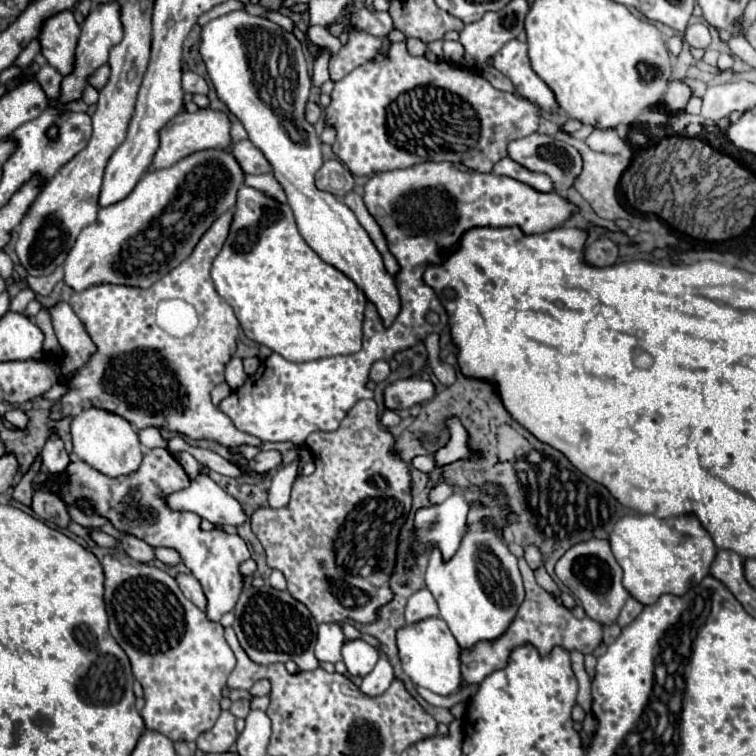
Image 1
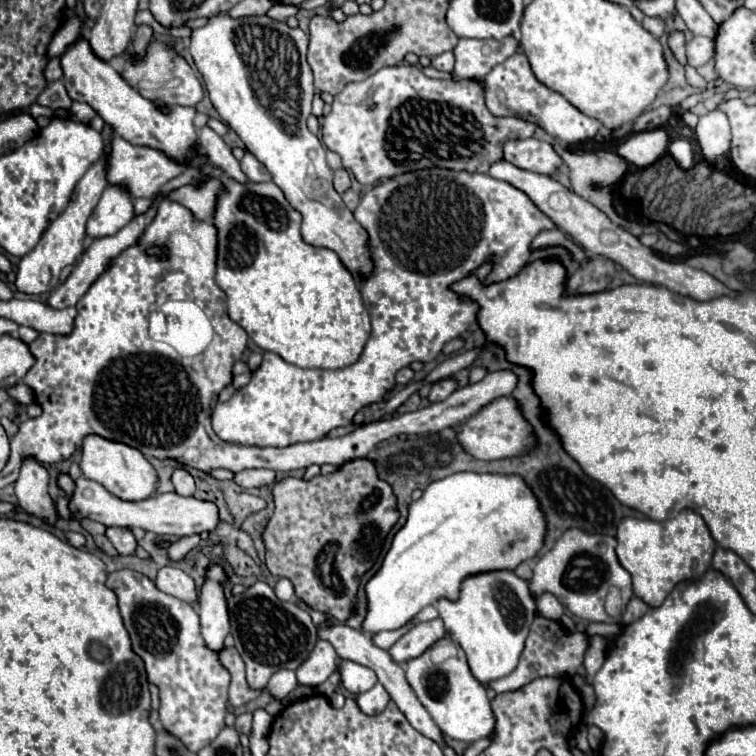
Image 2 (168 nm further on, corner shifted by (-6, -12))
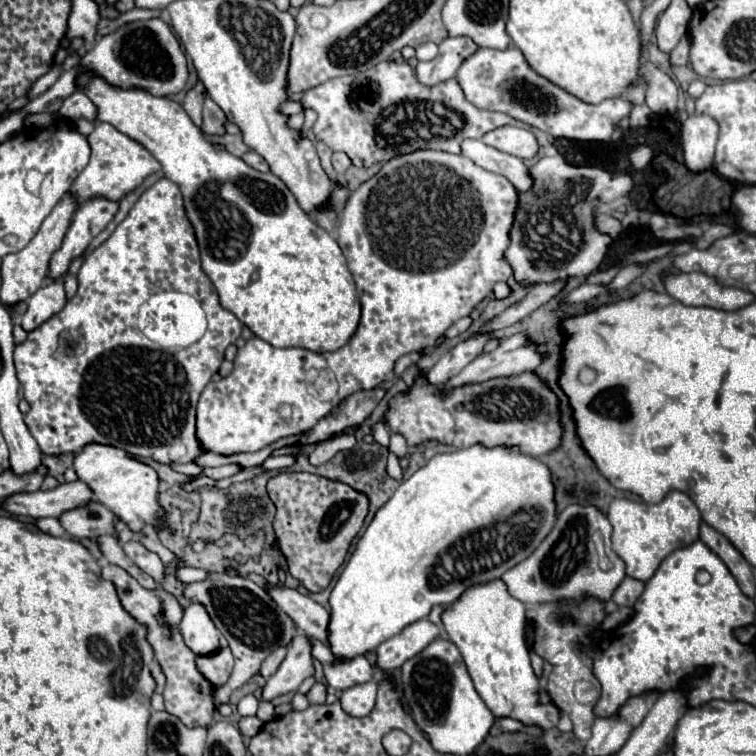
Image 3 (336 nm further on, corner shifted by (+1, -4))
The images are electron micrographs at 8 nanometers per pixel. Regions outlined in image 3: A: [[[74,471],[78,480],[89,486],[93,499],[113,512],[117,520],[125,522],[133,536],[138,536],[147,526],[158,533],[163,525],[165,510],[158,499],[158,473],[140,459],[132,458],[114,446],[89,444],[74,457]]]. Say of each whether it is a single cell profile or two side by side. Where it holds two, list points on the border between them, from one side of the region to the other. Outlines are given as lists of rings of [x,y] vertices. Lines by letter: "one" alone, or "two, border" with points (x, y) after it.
A: one

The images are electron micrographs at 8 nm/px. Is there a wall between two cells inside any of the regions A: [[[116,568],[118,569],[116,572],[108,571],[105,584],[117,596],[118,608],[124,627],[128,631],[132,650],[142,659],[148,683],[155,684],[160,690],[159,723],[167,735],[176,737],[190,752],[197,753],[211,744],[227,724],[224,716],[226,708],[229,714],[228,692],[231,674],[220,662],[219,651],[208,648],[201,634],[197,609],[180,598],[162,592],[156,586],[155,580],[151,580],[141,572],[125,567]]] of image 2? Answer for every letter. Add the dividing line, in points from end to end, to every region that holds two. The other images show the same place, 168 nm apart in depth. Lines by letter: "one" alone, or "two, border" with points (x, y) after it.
A: one

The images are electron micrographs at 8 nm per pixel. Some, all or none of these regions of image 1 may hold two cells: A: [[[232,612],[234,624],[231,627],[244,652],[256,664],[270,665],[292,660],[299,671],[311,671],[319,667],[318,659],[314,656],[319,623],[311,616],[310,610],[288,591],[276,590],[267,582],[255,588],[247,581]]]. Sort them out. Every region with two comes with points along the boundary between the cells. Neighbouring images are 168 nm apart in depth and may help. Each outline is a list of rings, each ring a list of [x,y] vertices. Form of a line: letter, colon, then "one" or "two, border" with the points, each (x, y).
A: one

